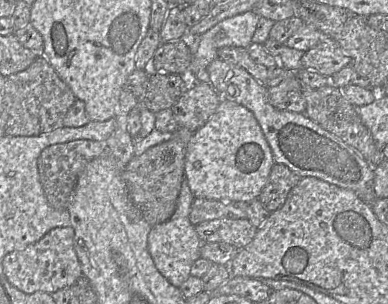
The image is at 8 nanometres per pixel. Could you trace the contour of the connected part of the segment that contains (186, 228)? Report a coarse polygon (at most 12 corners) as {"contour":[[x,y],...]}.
{"contour":[[182,181],[173,215],[151,227],[148,251],[175,287],[203,243],[189,220],[194,196]]}

